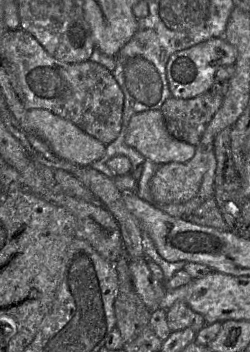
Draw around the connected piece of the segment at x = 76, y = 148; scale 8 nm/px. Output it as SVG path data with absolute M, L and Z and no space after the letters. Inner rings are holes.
M46 109L28 110L26 118L31 131L63 160L90 166L105 154L105 144Z

